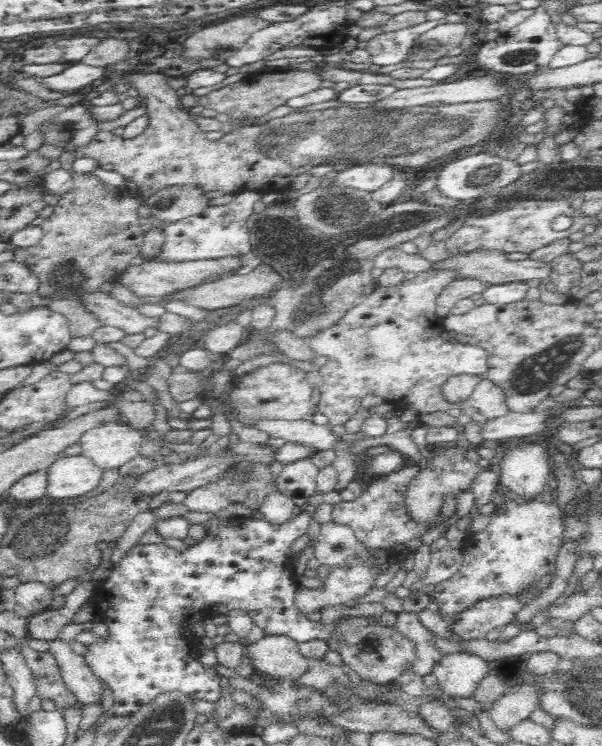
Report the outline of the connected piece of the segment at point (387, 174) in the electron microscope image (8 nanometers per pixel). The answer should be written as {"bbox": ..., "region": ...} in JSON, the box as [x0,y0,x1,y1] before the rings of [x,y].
{"bbox":[331,163,394,193],"region":[[[372,163],[366,166],[348,167],[333,178],[331,187],[358,189],[373,193],[392,178],[392,172],[394,170],[391,166],[372,166]]]}

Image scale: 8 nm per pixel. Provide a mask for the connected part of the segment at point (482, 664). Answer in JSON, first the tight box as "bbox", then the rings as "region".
{"bbox":[432,650,488,697],"region":[[[456,650],[442,652],[432,666],[432,672],[437,676],[447,697],[460,695],[468,697],[474,686],[487,670],[488,663],[478,655]]]}

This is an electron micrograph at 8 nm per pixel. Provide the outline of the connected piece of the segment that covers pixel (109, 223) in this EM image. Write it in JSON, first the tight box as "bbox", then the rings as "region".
{"bbox":[25,152,145,338],"region":[[[63,152],[54,161],[53,166],[71,174],[73,187],[60,197],[52,214],[42,222],[41,240],[25,250],[27,267],[40,279],[39,292],[50,297],[65,298],[51,310],[67,319],[72,338],[90,336],[101,326],[92,314],[74,305],[71,296],[77,294],[76,290],[96,291],[103,283],[110,282],[111,278],[122,276],[130,266],[130,261],[139,256],[145,236],[139,218],[143,199],[127,194],[126,187],[106,184],[92,172],[76,173],[72,169],[75,159],[74,154]]]}

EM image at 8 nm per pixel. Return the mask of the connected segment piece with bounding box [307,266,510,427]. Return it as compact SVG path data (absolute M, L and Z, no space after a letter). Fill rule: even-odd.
M436 266L408 276L398 286L378 286L368 298L354 306L346 318L307 340L316 355L330 359L315 376L321 398L314 410L327 416L329 427L348 422L369 393L399 402L400 407L408 403L409 407L404 408L412 408L414 403L418 412L459 408L487 420L510 412L504 390L488 376L487 350L471 342L449 343L442 337L443 319L436 314L437 302L444 288L461 277L456 269ZM460 374L482 379L468 398L452 402L445 397L442 386L450 377Z

